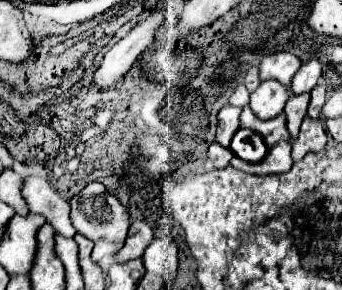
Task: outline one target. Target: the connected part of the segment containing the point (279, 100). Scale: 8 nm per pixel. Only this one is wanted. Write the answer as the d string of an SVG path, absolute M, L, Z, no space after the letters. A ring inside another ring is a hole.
M269 79L269 81L261 81L259 87L251 93L249 107L259 119L273 119L275 115L281 113L289 97L291 97L289 87L281 85L275 79Z

